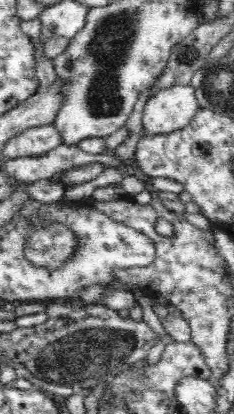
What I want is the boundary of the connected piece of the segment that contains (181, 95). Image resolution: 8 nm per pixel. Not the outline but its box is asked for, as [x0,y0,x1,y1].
[143,85,199,135]

